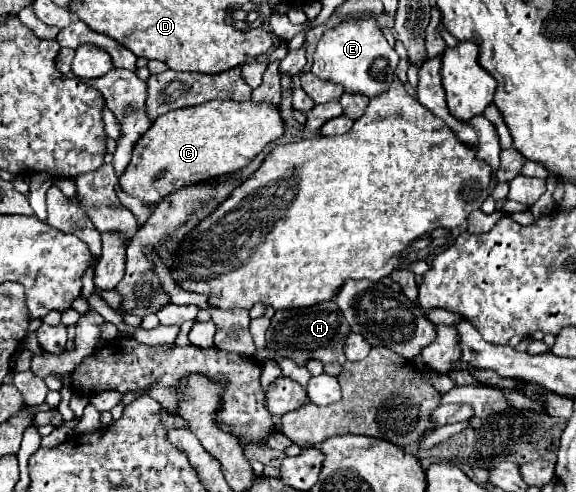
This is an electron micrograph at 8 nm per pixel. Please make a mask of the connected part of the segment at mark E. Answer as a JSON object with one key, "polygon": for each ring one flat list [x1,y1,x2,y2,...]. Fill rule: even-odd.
{"polygon":[[363,16,345,20,321,36,313,54,311,72,321,80,333,80,337,84,343,84,345,92,359,92,373,98,389,88,397,62,399,56,385,40,377,20,373,16]]}

